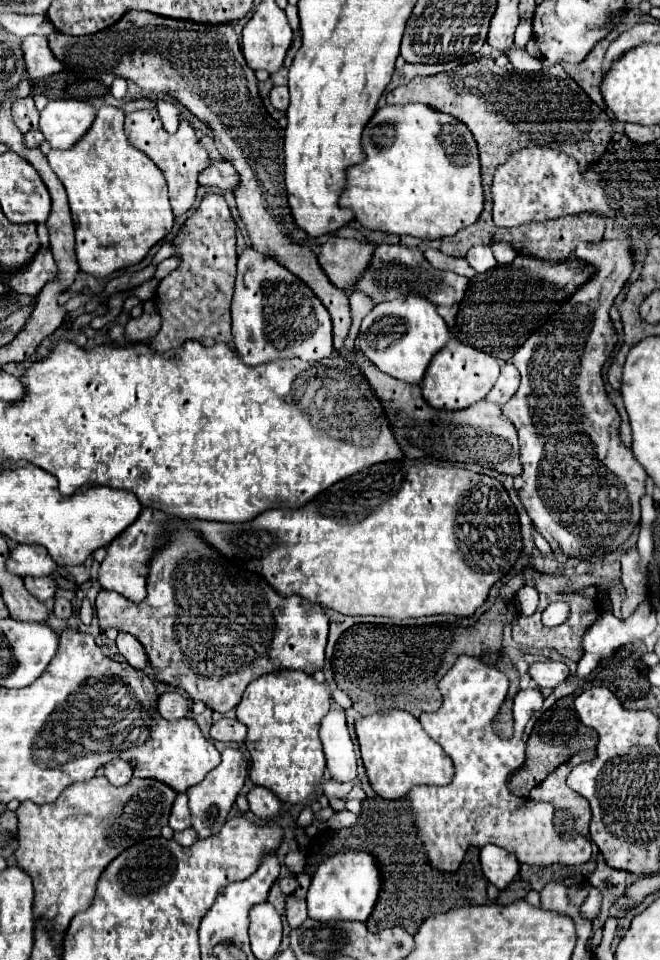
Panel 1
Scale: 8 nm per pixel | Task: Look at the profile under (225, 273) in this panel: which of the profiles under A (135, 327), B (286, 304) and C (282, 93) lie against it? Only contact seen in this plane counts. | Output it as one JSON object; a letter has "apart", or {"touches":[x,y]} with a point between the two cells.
{"A":{"touches":[160,320]},"B":{"touches":[231,303]},"C":"apart"}

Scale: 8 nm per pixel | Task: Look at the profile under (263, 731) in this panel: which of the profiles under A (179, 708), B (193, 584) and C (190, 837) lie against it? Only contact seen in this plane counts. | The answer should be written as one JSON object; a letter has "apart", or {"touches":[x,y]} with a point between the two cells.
{"A":"apart","B":{"touches":[268,673]},"C":"apart"}

